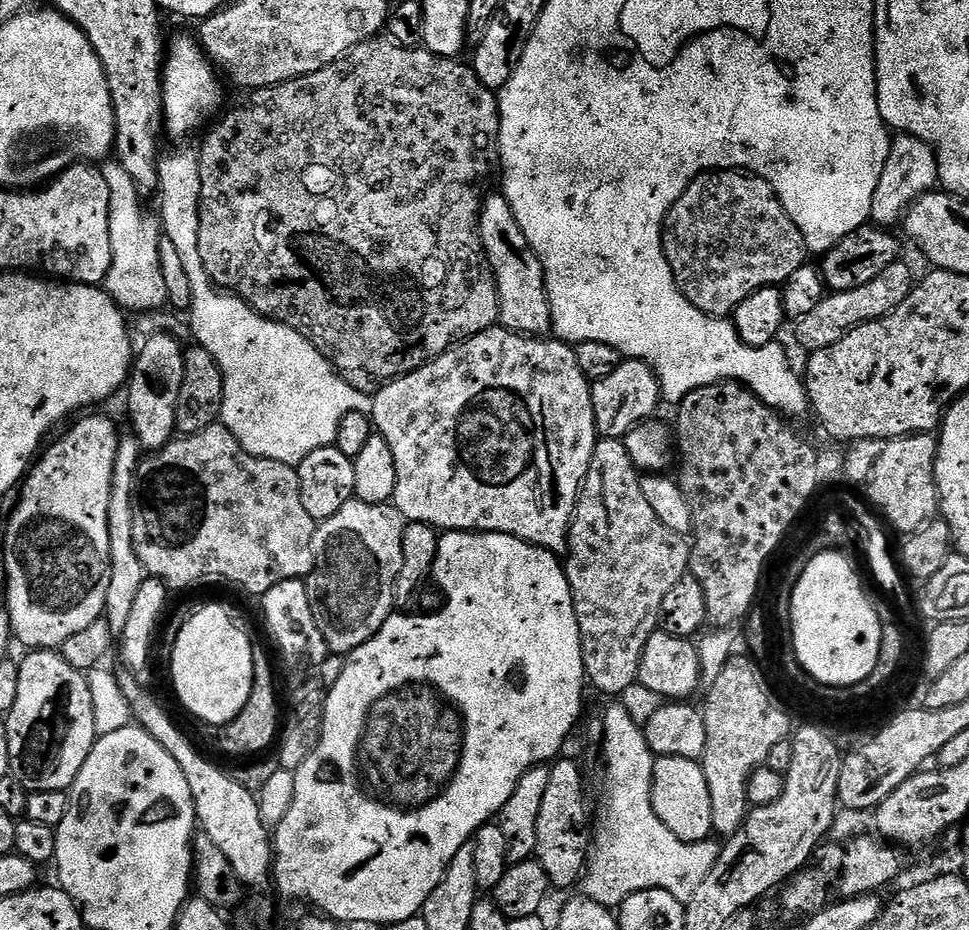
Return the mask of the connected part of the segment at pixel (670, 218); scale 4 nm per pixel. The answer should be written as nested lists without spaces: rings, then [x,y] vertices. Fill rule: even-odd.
[[[717,170],[704,172],[692,180],[688,189],[678,198],[678,202],[674,202],[674,206],[668,211],[668,216],[664,219],[664,257],[666,262],[670,262],[670,270],[674,274],[674,282],[678,286],[678,290],[682,290],[682,294],[695,308],[713,318],[728,318],[743,300],[750,298],[750,294],[763,288],[783,286],[790,278],[790,274],[794,274],[794,270],[798,270],[806,263],[806,249],[798,226],[790,218],[790,214],[786,214],[782,202],[778,202],[776,192],[765,180],[739,170]]]

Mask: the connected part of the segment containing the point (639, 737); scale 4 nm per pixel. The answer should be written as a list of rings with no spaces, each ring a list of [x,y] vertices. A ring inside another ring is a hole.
[[[612,702],[608,709],[602,713],[604,721],[604,797],[600,800],[600,825],[595,825],[594,839],[590,844],[590,859],[586,865],[586,871],[582,877],[583,895],[589,900],[598,902],[609,910],[619,909],[623,900],[630,894],[657,888],[674,894],[674,898],[687,902],[694,898],[698,886],[710,874],[714,862],[720,857],[721,841],[709,838],[702,842],[687,844],[682,838],[674,838],[666,826],[662,826],[662,818],[654,814],[652,805],[652,775],[657,757],[652,755],[650,746],[646,742],[646,734],[630,718],[629,711],[620,702]]]

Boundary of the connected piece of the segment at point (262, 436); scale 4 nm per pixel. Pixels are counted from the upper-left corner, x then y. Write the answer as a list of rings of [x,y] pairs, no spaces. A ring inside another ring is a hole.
[[[195,151],[166,156],[158,162],[161,231],[175,245],[190,277],[195,343],[210,350],[222,370],[224,401],[220,420],[250,454],[299,466],[306,454],[335,445],[338,426],[346,414],[371,413],[372,396],[354,390],[298,330],[261,316],[245,300],[217,288],[209,280],[198,251],[199,157]]]

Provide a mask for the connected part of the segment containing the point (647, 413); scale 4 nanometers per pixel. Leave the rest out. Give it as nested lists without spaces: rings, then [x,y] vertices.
[[[621,359],[620,364],[607,378],[591,381],[594,402],[594,422],[596,434],[600,438],[623,440],[630,430],[651,421],[656,407],[662,404],[660,379],[652,372],[649,364],[641,360]]]

